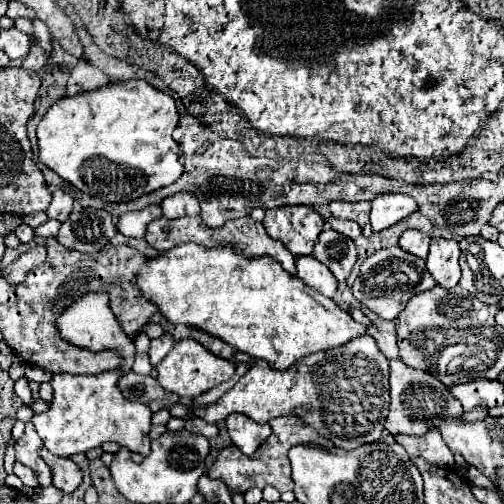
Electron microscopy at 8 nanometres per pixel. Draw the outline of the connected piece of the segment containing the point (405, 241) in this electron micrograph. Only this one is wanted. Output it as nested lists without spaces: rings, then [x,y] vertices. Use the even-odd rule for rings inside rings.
[[[406,229],[400,235],[400,247],[406,249],[408,253],[426,259],[428,257],[428,247],[430,247],[430,237],[426,233],[420,233],[418,229]]]

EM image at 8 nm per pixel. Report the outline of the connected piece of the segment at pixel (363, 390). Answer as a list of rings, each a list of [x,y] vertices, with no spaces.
[[[364,335],[332,351],[320,351],[318,355],[310,355],[286,371],[276,371],[266,361],[254,361],[246,375],[242,375],[230,391],[226,391],[216,403],[198,409],[196,415],[210,423],[226,419],[232,413],[244,413],[256,423],[268,423],[274,417],[296,415],[304,423],[312,425],[320,435],[330,439],[336,447],[356,449],[364,443],[380,441],[384,431],[384,417],[388,415],[388,401],[388,359],[378,349],[376,341],[370,335]]]

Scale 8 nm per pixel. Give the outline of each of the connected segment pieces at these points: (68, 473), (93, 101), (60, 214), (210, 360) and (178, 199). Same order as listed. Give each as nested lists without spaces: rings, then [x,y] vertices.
[[[42,449],[40,453],[44,457],[44,461],[52,467],[52,473],[54,473],[54,481],[52,485],[62,489],[64,493],[72,493],[78,489],[78,485],[82,483],[82,469],[68,457],[56,457],[52,453],[48,453],[46,449]]]
[[[110,81],[100,89],[62,97],[48,109],[38,123],[40,161],[92,197],[108,203],[132,201],[182,175],[178,143],[172,139],[178,117],[176,101],[148,81]]]
[[[54,189],[54,199],[52,199],[52,203],[50,203],[50,207],[48,207],[46,213],[48,213],[50,219],[66,221],[68,215],[72,213],[72,203],[74,203],[72,195],[64,193],[62,189]]]
[[[182,339],[156,365],[156,379],[160,381],[160,385],[166,391],[172,391],[172,393],[180,395],[182,399],[194,399],[194,397],[210,391],[212,387],[218,387],[220,383],[228,381],[234,375],[234,371],[236,371],[236,363],[234,361],[216,357],[214,353],[208,353],[208,349],[204,349],[194,339]]]
[[[180,191],[180,193],[166,197],[160,203],[160,207],[162,207],[162,215],[168,217],[168,219],[180,219],[180,217],[186,217],[186,215],[198,215],[200,213],[198,199],[192,193],[186,193],[186,191]]]

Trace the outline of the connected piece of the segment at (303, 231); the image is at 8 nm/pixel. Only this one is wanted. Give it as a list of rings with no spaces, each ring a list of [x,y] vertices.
[[[290,205],[266,211],[266,219],[262,221],[262,225],[268,235],[282,241],[290,253],[310,255],[318,235],[322,233],[324,219],[308,205]]]

